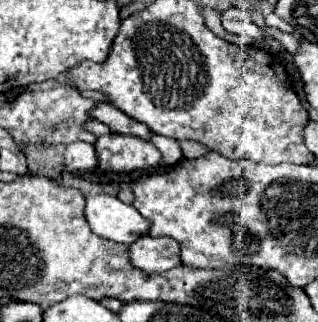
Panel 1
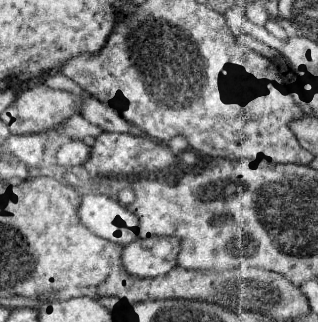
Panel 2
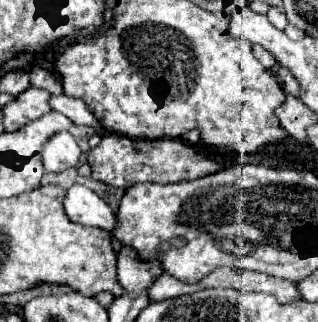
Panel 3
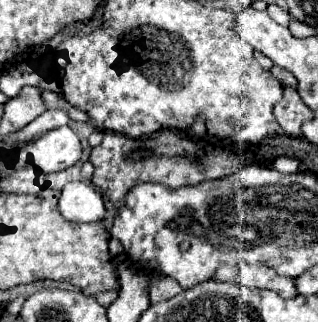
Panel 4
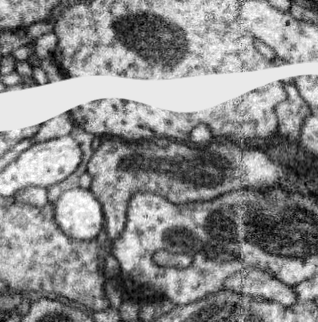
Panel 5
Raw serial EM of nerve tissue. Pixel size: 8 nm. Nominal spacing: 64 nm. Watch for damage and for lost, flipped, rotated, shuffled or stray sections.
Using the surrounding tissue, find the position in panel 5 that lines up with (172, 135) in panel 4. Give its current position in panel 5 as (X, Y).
(172, 147)

